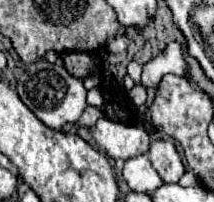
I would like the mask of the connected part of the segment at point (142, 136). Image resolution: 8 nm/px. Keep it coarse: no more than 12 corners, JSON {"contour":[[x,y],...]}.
{"contour":[[100,118],[96,144],[114,160],[148,152],[142,126]]}

